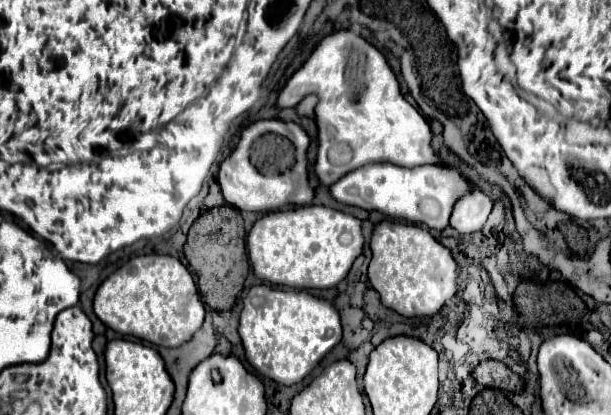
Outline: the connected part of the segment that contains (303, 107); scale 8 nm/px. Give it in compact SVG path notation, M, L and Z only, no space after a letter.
M313 95L305 97L305 99L297 105L299 115L303 115L303 117L311 117L311 119L313 119L313 107L315 107L315 103L317 103L317 97L313 97Z

